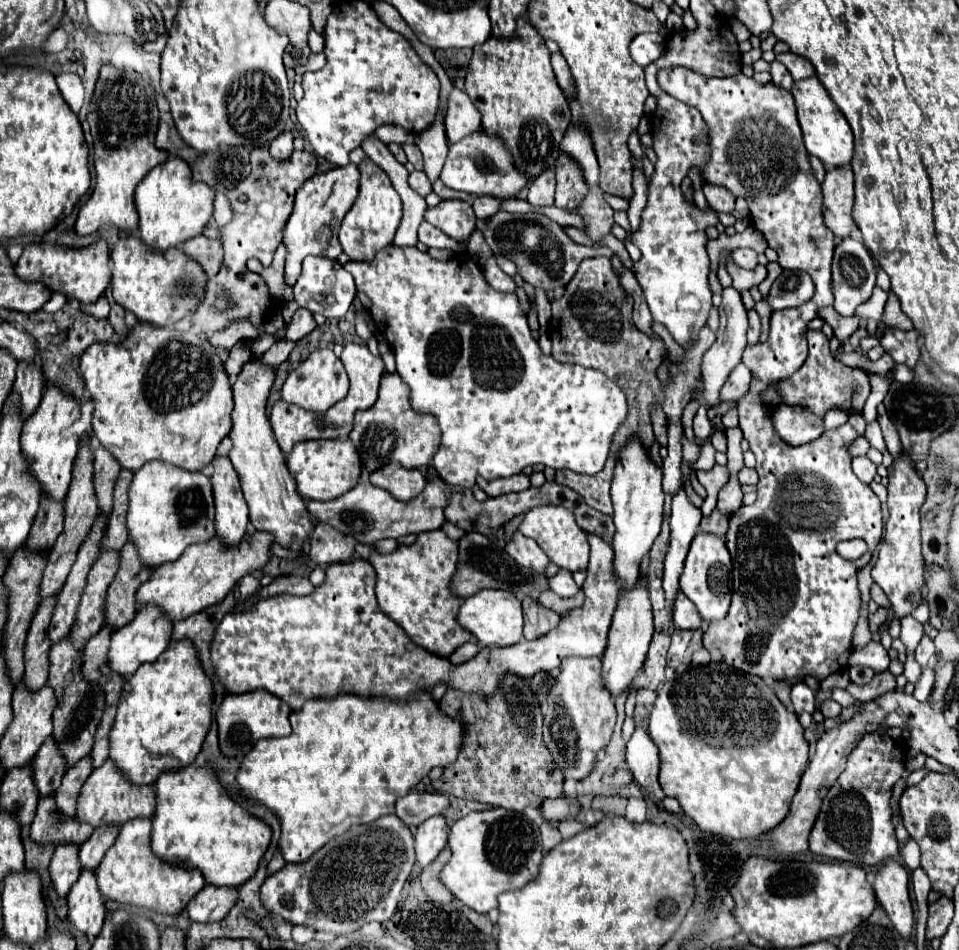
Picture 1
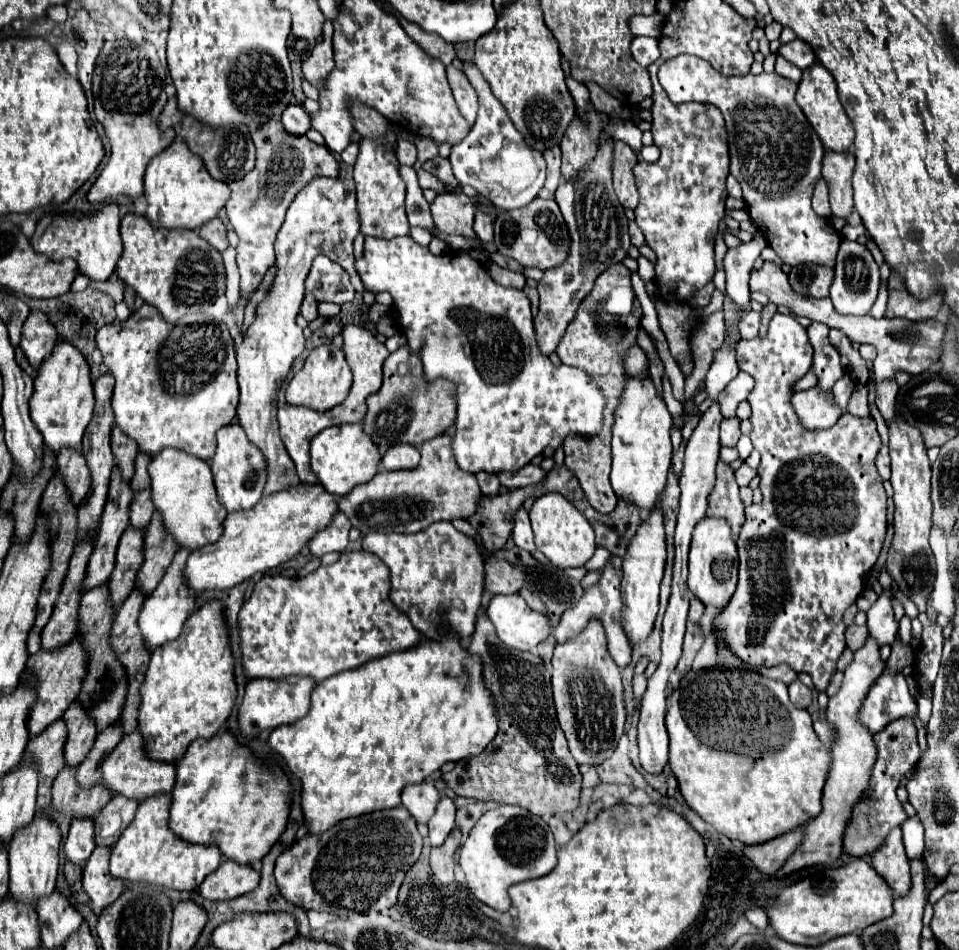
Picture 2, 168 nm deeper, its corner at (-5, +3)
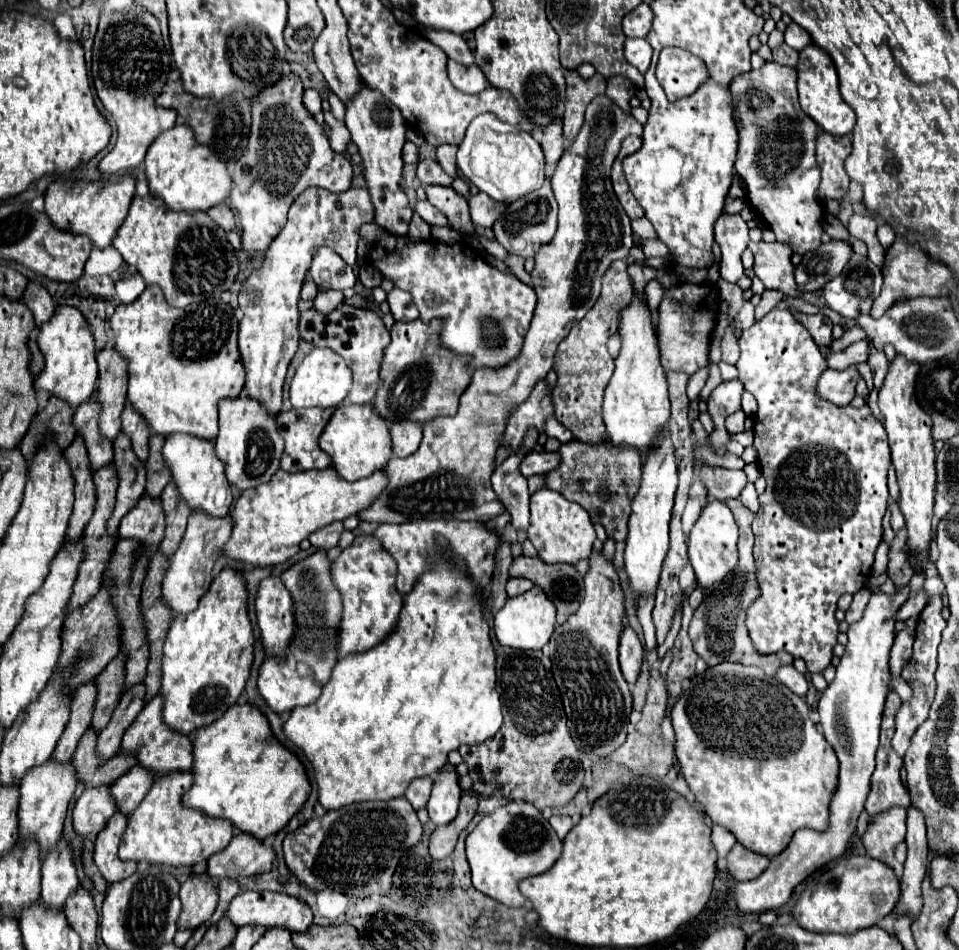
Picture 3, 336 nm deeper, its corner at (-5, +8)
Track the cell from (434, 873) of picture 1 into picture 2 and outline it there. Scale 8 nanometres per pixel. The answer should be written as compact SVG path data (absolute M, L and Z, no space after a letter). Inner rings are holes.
M454 829L448 839L444 841L444 845L440 847L434 847L432 853L430 853L430 867L432 867L432 873L440 879L440 883L448 885L454 881L454 867L456 867L456 861L454 861L454 853L456 849L460 847L462 843L462 833L460 829Z

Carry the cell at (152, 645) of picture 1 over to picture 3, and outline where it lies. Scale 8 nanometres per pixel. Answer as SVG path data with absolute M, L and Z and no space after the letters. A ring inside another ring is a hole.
M190 514L186 534L180 542L180 548L172 556L172 562L162 580L160 602L172 612L172 618L196 610L198 600L202 598L202 594L208 590L212 582L210 580L212 568L214 568L212 554L216 554L216 550L220 550L220 546L228 542L228 534L232 530L230 526L232 524L228 522L228 518L204 518L204 514Z

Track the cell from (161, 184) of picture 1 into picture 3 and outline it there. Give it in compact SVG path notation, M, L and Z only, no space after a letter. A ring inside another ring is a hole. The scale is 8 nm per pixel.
M178 124L160 134L160 138L156 138L148 148L144 164L152 196L162 198L166 208L174 212L206 212L208 208L224 202L232 188L226 164L220 162L206 146L200 146L186 124Z

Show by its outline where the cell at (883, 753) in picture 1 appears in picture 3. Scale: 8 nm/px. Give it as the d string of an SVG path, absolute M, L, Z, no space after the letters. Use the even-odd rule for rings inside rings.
M892 690L886 698L886 708L884 708L884 716L882 716L882 732L880 732L880 746L876 752L876 772L872 774L872 792L866 800L866 812L870 816L870 820L874 820L874 816L888 812L894 806L902 806L908 808L910 806L910 794L908 790L902 786L900 780L900 766L902 766L902 758L892 750L892 736L894 736L894 720L896 720L896 712L900 710L902 700L898 698L898 694Z

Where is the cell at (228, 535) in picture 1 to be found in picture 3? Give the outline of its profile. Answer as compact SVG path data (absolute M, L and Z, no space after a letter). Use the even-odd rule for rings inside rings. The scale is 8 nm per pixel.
M238 396L220 402L220 432L216 436L216 454L224 462L226 478L238 490L248 490L260 486L272 478L280 468L280 456L284 442L276 432L276 422L272 414L264 414L256 402Z

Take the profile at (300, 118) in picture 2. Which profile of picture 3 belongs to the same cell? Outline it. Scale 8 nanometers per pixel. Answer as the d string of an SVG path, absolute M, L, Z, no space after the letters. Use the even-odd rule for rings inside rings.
M306 88L304 90L304 94L302 94L302 104L306 106L306 110L312 114L312 116L316 116L320 110L322 110L322 98L320 98L320 94L316 92L316 90L312 90L312 88Z

